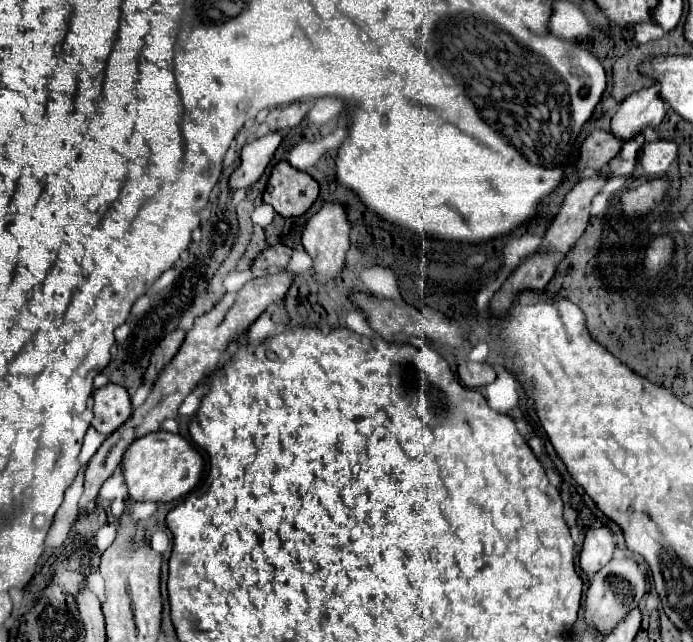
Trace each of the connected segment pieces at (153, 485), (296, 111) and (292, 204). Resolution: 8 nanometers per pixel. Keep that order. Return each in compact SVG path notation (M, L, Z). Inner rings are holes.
M159 430L135 440L131 448L127 448L123 458L123 474L131 500L175 502L181 500L203 478L205 462L183 436Z
M293 102L287 106L279 106L273 108L265 120L265 124L269 126L269 130L273 132L285 132L295 128L307 114L307 110L311 108L311 102Z
M281 160L271 176L267 190L263 192L265 204L285 218L305 214L319 196L319 184L305 172L293 168L287 160Z

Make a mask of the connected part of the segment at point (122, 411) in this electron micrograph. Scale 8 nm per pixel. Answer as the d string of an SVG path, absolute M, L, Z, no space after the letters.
M107 384L93 392L93 420L91 426L101 434L115 432L131 414L131 400L123 386Z

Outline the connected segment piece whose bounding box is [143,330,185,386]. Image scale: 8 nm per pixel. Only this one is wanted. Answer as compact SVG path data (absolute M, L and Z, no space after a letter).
M175 330L171 336L165 336L165 338L159 342L159 346L155 348L153 358L151 358L151 362L149 362L149 368L147 368L145 376L143 376L143 384L147 384L147 386L153 386L153 384L155 384L159 372L161 372L161 370L173 360L173 356L177 354L179 346L183 344L183 338L185 338L185 332Z

